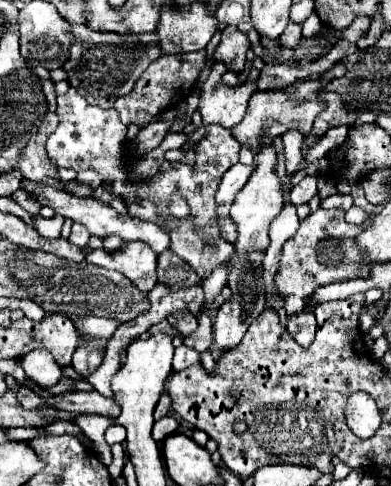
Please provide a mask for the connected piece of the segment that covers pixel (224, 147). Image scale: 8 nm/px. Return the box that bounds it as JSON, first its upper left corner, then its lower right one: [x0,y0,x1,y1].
[196,125,240,179]

